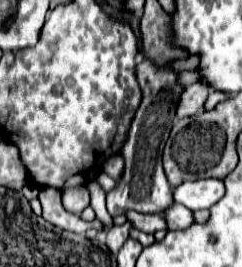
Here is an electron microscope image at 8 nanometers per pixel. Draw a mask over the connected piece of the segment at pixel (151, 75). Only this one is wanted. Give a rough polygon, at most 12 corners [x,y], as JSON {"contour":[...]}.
{"contour":[[136,61],[142,101],[106,193],[112,217],[162,213],[172,187],[162,149],[182,87]]}

